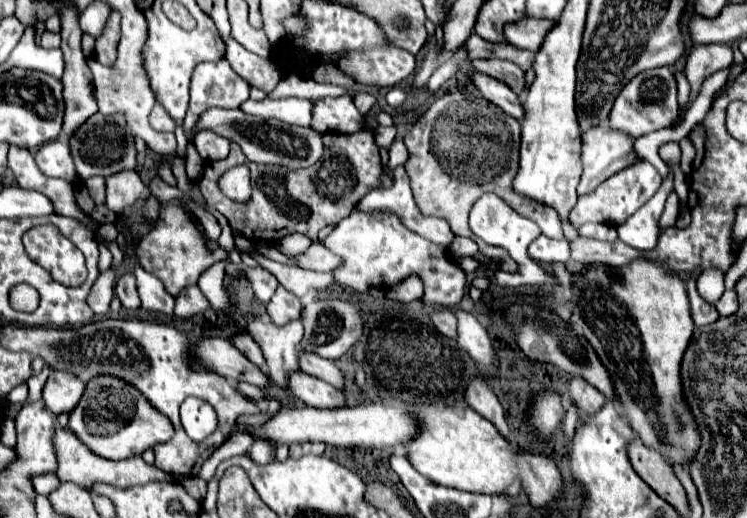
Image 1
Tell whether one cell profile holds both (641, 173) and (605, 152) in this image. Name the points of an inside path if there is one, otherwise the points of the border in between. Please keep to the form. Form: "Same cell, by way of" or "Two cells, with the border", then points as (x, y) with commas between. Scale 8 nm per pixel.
Two cells, with the border (578, 196), (594, 191), (609, 177), (613, 177), (619, 171), (628, 169), (631, 165), (636, 165), (642, 160)

